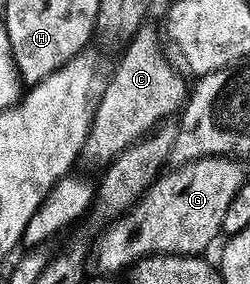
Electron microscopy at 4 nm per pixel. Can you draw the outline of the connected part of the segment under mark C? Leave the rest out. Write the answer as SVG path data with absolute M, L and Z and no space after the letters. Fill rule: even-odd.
M145 24L126 43L124 50L127 51L120 56L119 63L115 66L115 75L108 82L106 79L95 104L91 131L83 145L84 159L103 162L102 164L110 163L112 158L132 146L138 138L150 134L160 122L182 111L189 97L189 82L186 82L188 79L166 57L159 58L159 42L161 46L160 35L158 38L151 24Z

